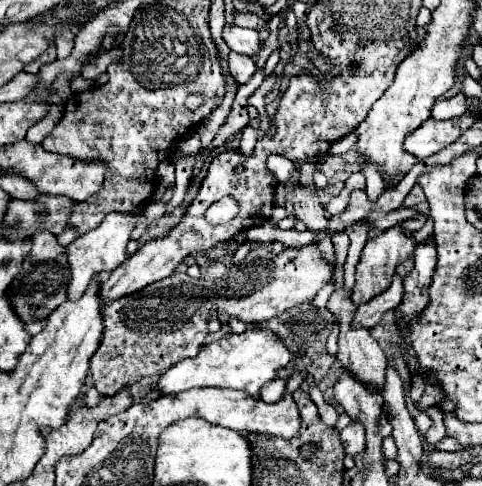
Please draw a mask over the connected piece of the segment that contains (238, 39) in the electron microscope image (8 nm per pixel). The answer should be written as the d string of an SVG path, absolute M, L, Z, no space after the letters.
M228 25L222 31L222 39L226 41L226 45L242 55L258 55L262 43L260 43L260 35L254 29L242 29L236 25Z

